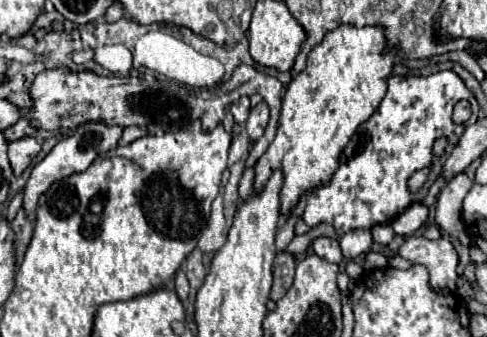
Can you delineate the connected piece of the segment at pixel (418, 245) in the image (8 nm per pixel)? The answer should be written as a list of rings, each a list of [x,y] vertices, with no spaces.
[[[409,236],[399,248],[399,256],[421,264],[429,270],[429,282],[435,292],[457,294],[457,250],[451,240],[441,236],[437,240],[427,240],[423,236]]]

